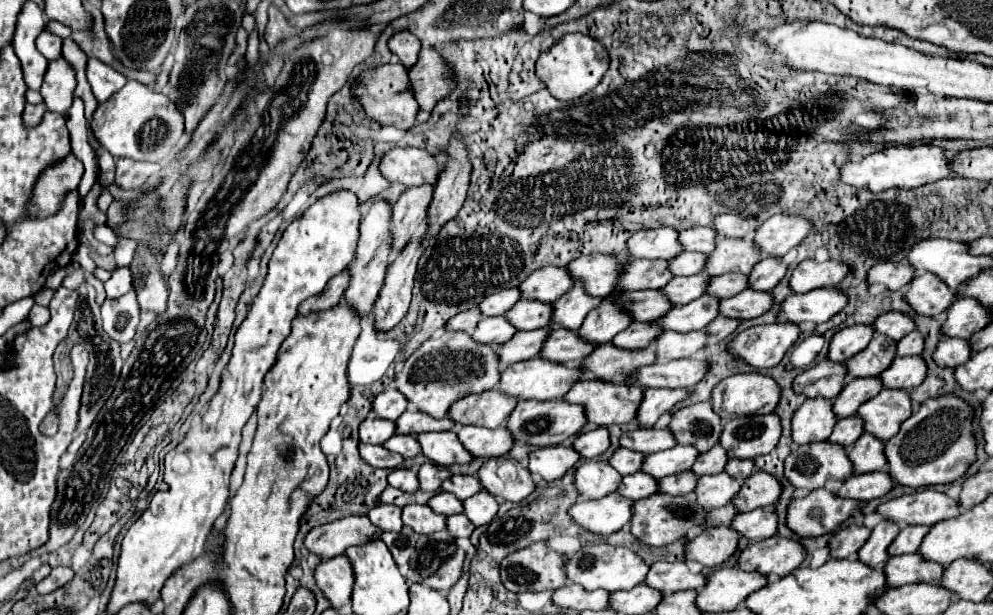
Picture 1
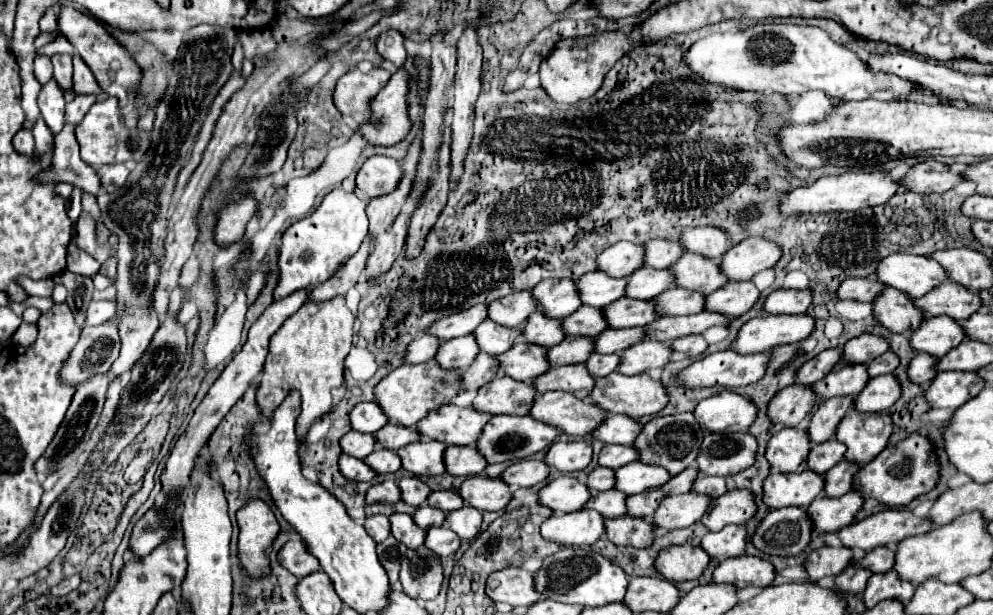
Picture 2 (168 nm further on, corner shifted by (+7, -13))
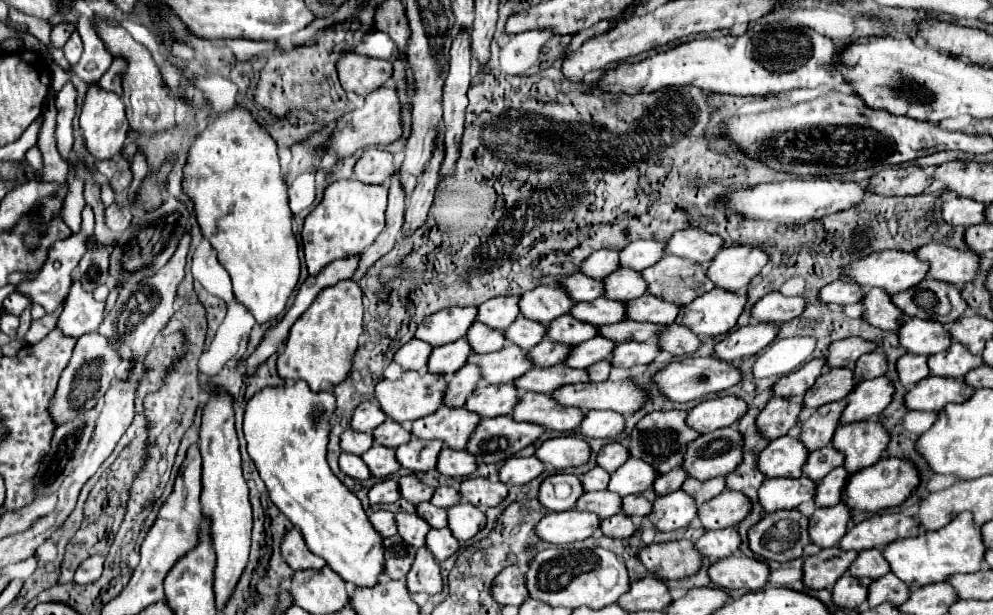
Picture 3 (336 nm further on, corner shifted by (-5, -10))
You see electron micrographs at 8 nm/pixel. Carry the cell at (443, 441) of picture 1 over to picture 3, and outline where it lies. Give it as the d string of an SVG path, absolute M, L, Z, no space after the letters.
M414 437L410 443L396 449L396 459L410 471L432 471L436 469L436 461L442 449L442 441L422 441Z

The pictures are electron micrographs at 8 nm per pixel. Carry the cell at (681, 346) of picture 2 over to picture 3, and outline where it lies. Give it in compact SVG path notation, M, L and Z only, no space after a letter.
M668 325L668 331L664 331L664 335L660 335L658 345L662 351L668 351L676 357L684 357L684 355L692 355L698 351L698 347L702 345L702 339L692 333L688 327L684 325Z

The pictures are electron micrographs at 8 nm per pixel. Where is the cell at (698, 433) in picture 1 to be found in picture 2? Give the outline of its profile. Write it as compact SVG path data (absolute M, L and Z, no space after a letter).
M684 412L684 414L674 414L674 416L658 416L646 422L640 430L640 436L634 442L634 448L640 454L640 462L662 466L668 470L668 474L676 476L684 468L696 462L696 454L700 450L702 440L704 440L704 432L696 424L694 416L690 412Z

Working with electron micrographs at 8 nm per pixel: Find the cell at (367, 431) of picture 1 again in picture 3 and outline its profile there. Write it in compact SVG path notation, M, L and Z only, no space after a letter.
M346 429L340 439L340 447L354 455L364 455L374 443L374 437L370 433L356 433L354 429Z

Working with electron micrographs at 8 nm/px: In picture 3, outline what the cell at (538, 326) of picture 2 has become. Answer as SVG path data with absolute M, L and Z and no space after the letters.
M522 315L516 319L516 323L512 323L512 327L506 329L506 339L510 343L520 345L524 351L530 351L532 347L536 347L548 333L548 325L536 323L532 319L524 319Z

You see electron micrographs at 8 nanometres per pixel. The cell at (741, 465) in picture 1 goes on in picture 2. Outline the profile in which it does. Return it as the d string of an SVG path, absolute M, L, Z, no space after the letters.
M698 476L692 484L692 492L704 494L710 498L718 498L726 492L726 478L720 476Z

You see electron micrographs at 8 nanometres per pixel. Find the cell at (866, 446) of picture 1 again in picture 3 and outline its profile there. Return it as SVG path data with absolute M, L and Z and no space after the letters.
M836 467L834 471L830 471L816 487L816 507L832 507L836 503L840 503L842 499L842 489L848 481L848 471L846 467Z

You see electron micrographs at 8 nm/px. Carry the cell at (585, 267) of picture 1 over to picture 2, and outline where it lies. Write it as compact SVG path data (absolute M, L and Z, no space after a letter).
M544 280L532 288L536 294L538 308L546 318L566 318L580 306L580 294L576 290L574 280Z

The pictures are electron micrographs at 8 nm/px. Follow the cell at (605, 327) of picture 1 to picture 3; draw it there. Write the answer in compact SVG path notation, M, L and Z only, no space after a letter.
M544 339L542 343L538 343L528 357L532 359L534 367L552 367L558 363L566 363L570 351L574 349L574 345L566 345L566 343L554 343L552 339Z

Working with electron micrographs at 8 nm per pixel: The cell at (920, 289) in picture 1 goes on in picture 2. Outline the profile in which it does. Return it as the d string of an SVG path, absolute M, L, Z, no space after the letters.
M884 288L874 300L874 320L890 332L904 334L916 330L922 318L924 314L914 306L912 298L908 298L908 294L900 294L900 290Z

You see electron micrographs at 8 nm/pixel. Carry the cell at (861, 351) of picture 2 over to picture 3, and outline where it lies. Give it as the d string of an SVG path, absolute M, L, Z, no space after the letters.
M848 337L830 345L826 361L828 367L852 367L856 359L860 359L860 355L872 351L876 351L876 343L858 337Z

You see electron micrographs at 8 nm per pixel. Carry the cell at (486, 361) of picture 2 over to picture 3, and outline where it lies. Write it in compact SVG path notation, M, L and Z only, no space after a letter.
M466 363L454 377L448 379L448 391L446 391L446 397L444 397L444 405L450 405L450 407L464 405L466 399L478 387L480 379L482 379L480 367Z

